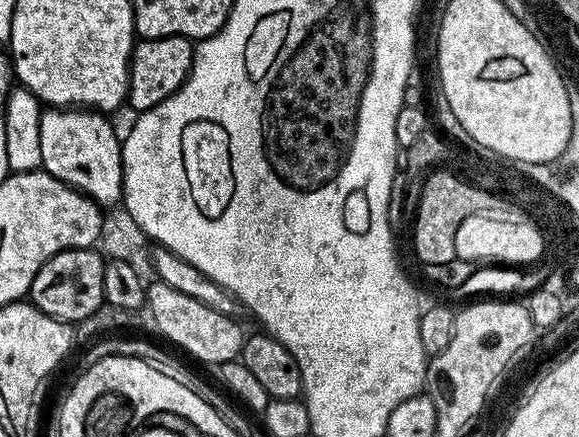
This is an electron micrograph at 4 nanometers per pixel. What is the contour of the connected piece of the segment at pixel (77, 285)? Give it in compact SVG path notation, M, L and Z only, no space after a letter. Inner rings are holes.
M94 248L64 250L56 254L36 274L28 293L29 303L44 314L63 322L77 322L88 318L104 303L104 268L106 260Z

